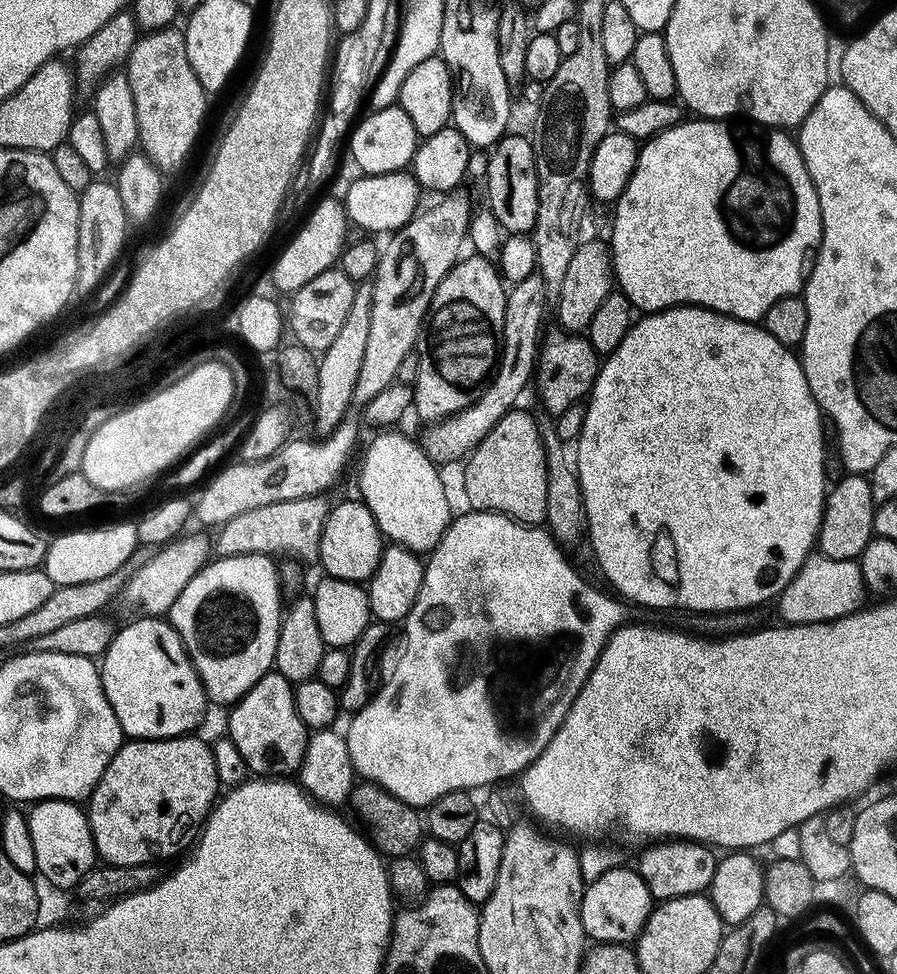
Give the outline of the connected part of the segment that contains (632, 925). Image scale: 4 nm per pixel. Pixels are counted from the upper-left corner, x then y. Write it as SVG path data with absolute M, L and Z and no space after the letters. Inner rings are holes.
M635 867L611 868L583 889L579 910L584 935L589 941L601 944L628 944L639 936L653 907L650 890Z

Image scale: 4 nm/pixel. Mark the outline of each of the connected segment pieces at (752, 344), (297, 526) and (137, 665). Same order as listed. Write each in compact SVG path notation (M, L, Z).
M681 306L678 308L665 308L662 312L650 312L641 315L633 323L632 329L622 338L622 342L612 352L607 353L606 359L601 363L600 373L596 375L596 384L592 387L586 400L588 413L586 422L582 426L578 439L574 444L574 463L576 476L580 482L581 498L584 503L584 519L586 521L586 540L592 543L592 552L600 563L600 572L617 588L619 595L633 605L643 605L655 610L669 610L668 608L685 608L688 614L717 614L735 612L739 613L746 608L756 608L767 600L775 601L789 582L796 576L796 572L803 565L804 559L814 552L820 535L820 523L824 513L824 497L826 483L824 484L824 424L820 405L812 397L810 386L806 382L803 363L798 359L793 349L786 347L778 338L774 338L759 323L747 320L735 320L732 316L724 316L709 308L695 306Z
M323 495L306 496L300 500L258 506L242 513L219 527L219 534L213 539L213 553L217 557L230 557L246 553L277 554L276 552L288 551L292 555L289 557L305 565L315 565L320 559L320 539L330 507L329 501L324 499Z
M147 614L139 617L141 620L132 620L124 629L117 631L113 635L108 644L108 648L105 649L102 659L99 661L98 667L100 670L100 681L104 687L104 693L106 698L110 702L110 706L114 710L114 714L118 718L118 722L122 726L125 737L135 738L137 740L170 740L174 736L183 736L185 734L195 733L200 719L206 715L206 693L204 690L204 683L200 681L200 676L196 672L195 666L192 665L192 659L188 657L188 651L184 649L184 643L182 638L178 634L178 630L172 624L169 624L167 619L150 616Z

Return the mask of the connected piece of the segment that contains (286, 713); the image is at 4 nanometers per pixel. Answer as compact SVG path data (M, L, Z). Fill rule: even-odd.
M269 670L249 692L231 705L228 717L228 737L240 752L247 769L254 774L296 774L307 749L309 729L305 728L296 709L294 686L281 672Z

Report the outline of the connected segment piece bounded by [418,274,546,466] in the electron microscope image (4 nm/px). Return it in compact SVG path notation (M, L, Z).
M533 274L522 282L511 285L506 302L504 319L504 339L498 367L490 383L481 391L480 397L468 408L456 412L445 420L438 420L427 425L424 437L418 443L437 465L444 466L447 460L467 457L476 445L486 438L488 431L504 417L507 412L517 407L520 395L529 387L528 379L533 379L538 368L538 345L542 340L540 323L544 320L544 296L546 285L539 275Z

